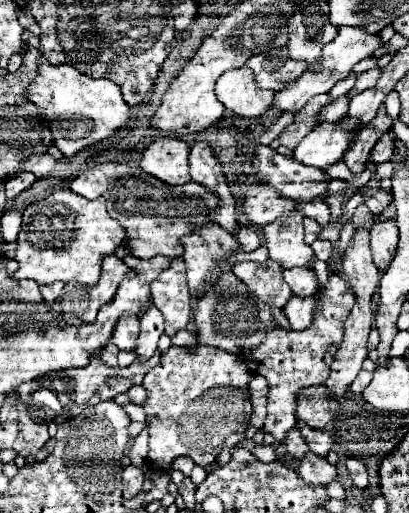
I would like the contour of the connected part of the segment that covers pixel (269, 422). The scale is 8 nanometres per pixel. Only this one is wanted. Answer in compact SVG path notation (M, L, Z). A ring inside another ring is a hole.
M330 274L326 286L318 292L320 302L314 310L312 326L302 332L284 334L284 328L274 326L266 330L266 338L262 344L254 348L246 348L240 352L242 362L246 364L250 374L260 374L268 380L268 418L264 420L264 430L282 442L286 432L296 426L296 398L302 388L318 386L328 380L330 368L324 364L324 354L330 346L340 346L344 338L344 322L350 316L354 306L354 294L348 282L340 274Z

